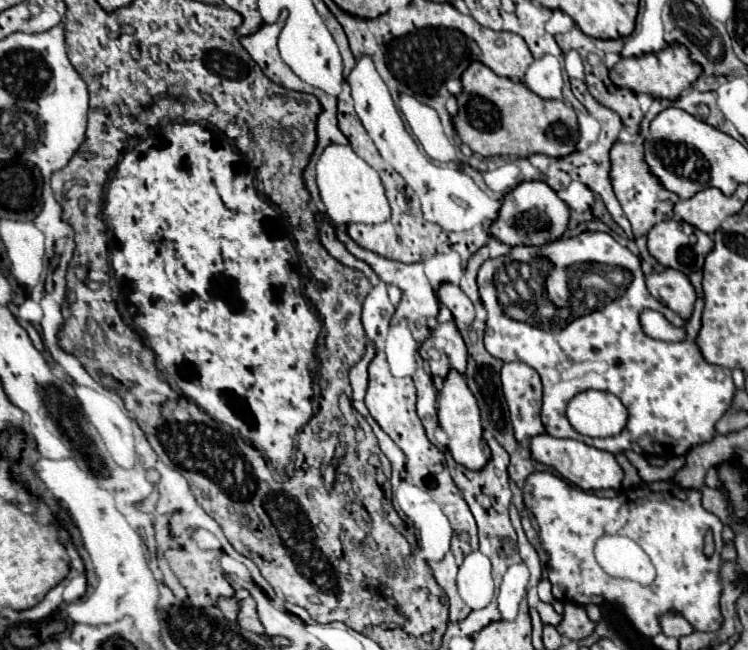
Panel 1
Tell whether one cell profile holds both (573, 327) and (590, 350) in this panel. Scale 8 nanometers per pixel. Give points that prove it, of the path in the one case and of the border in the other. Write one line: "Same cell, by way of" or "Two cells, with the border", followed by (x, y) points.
Same cell, by way of (580, 339)

